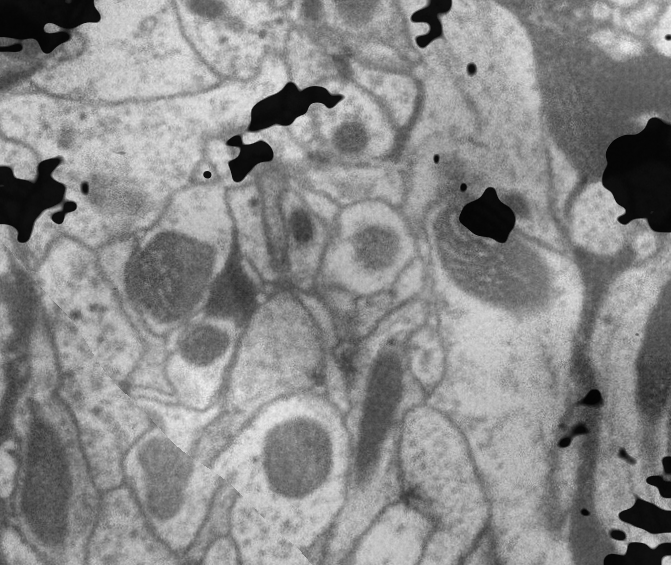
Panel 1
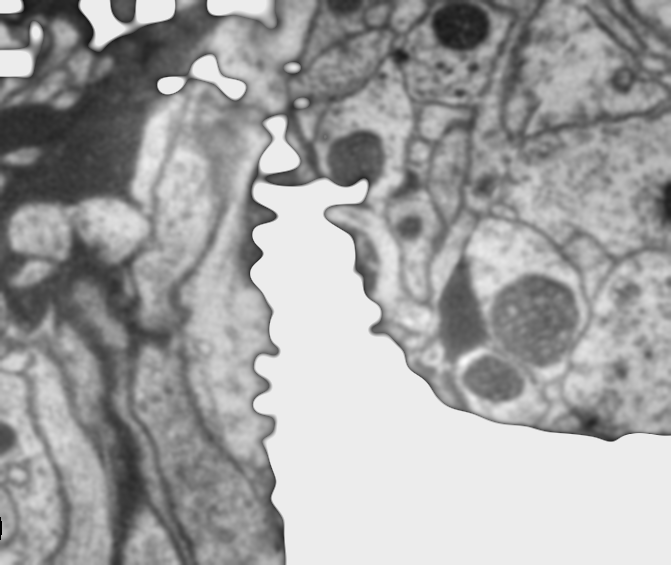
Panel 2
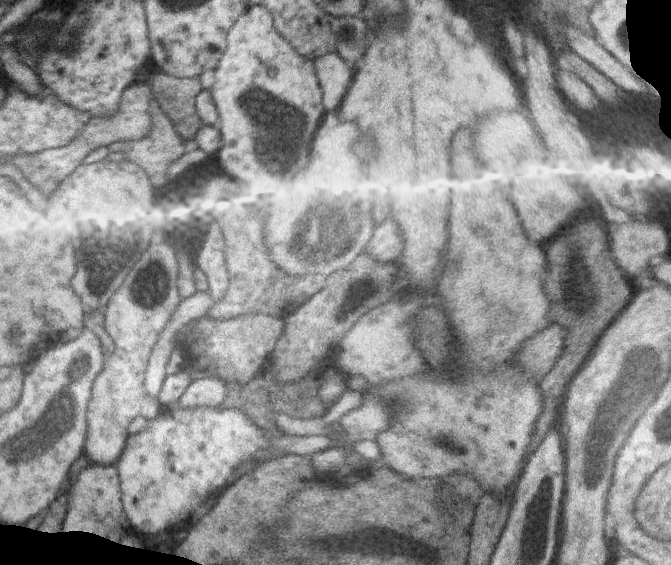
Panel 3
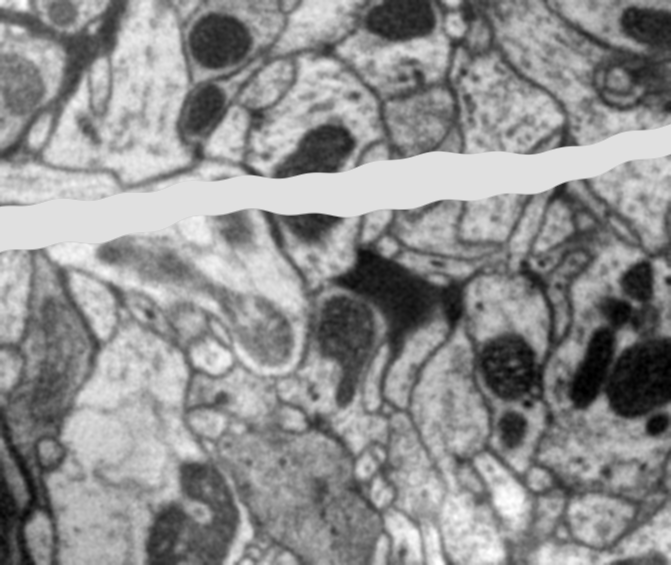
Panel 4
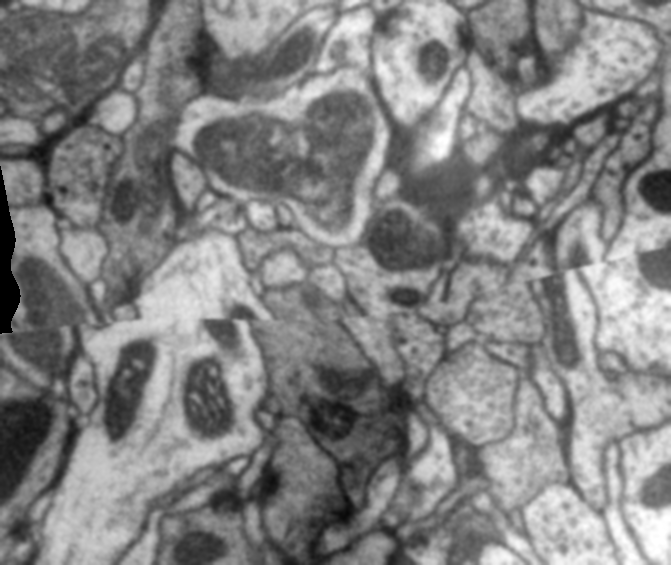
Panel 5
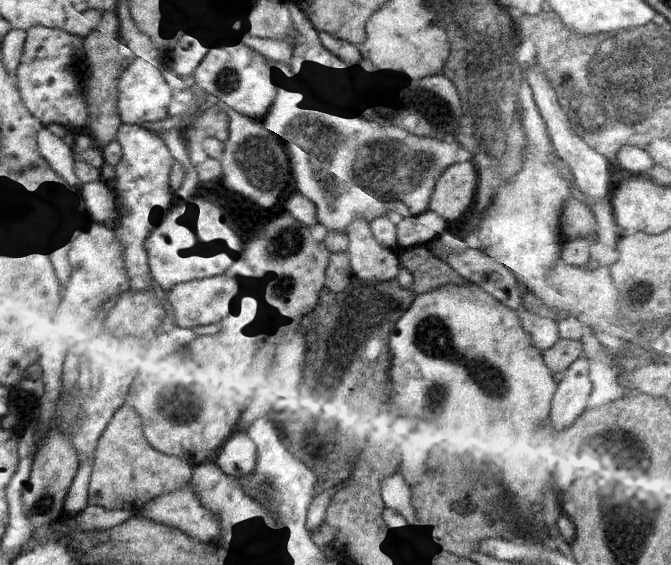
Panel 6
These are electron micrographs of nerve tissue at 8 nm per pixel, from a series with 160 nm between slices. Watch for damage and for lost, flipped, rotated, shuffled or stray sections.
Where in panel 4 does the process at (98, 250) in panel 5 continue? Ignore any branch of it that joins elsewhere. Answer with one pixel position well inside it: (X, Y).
(1, 367)

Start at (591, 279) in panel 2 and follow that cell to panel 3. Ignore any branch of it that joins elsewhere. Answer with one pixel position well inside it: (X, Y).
(44, 170)

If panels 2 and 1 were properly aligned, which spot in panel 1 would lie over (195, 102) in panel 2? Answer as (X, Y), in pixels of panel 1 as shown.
(517, 75)

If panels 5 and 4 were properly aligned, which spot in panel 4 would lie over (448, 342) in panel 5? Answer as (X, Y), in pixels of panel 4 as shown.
(396, 429)

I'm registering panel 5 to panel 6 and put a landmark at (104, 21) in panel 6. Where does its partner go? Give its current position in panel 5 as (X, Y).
(558, 15)

